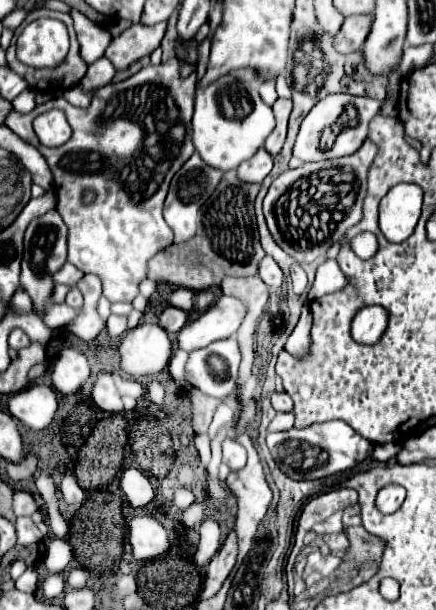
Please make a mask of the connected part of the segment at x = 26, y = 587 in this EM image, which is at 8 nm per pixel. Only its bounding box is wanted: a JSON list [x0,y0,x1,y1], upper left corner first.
[16,566,38,592]

